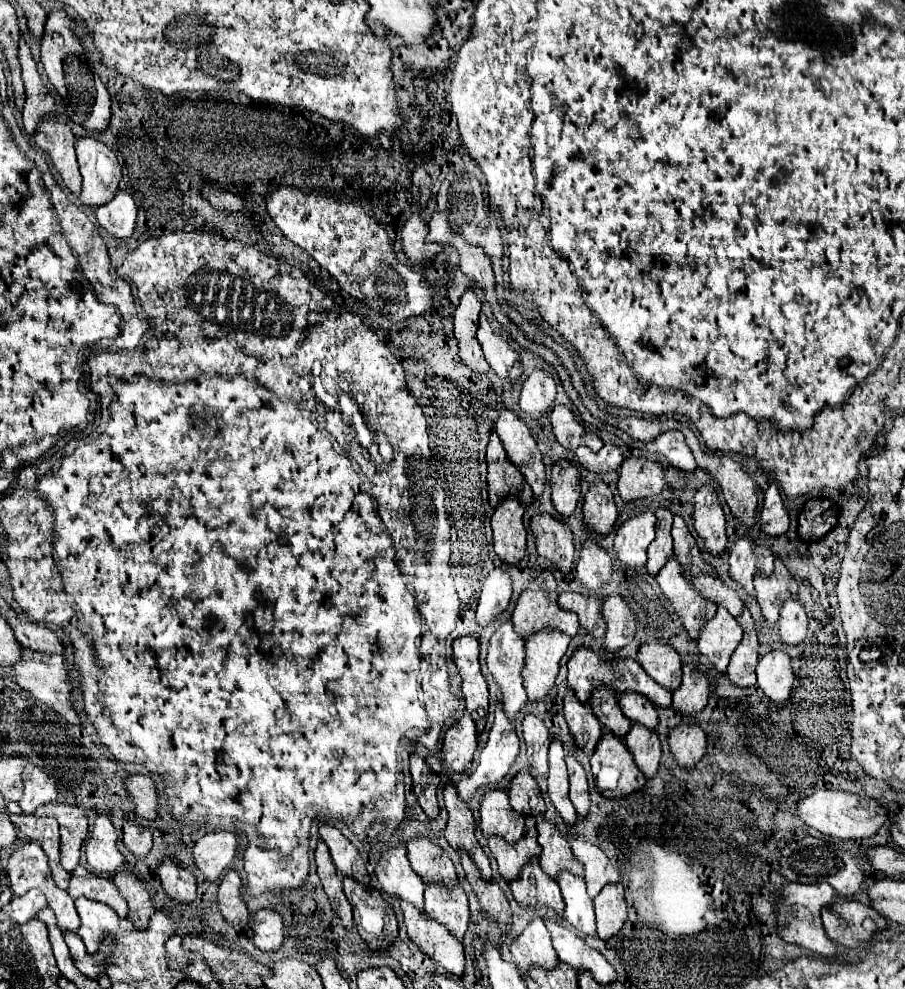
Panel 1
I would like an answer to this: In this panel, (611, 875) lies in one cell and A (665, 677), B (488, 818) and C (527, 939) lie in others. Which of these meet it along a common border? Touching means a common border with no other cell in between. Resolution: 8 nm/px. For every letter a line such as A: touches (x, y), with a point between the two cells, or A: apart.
A: apart
B: apart
C: apart

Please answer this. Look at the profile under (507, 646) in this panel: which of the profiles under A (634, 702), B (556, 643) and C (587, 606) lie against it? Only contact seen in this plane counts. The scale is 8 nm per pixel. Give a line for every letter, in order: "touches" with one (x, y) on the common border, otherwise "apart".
A: apart
B: touches (520, 672)
C: apart

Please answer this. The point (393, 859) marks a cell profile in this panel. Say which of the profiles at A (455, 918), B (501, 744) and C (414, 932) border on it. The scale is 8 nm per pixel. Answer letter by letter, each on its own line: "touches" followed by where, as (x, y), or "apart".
A: touches (423, 898)
B: apart
C: touches (413, 906)

